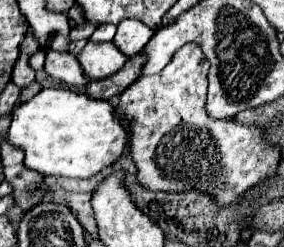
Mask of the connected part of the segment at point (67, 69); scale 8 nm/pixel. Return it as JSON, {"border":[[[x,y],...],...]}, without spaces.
{"border":[[[56,50],[46,51],[44,70],[48,72],[52,78],[64,80],[68,86],[74,86],[74,88],[90,82],[90,80],[82,74],[76,56],[74,56],[74,54],[68,54],[68,52],[62,54],[62,52],[56,52]]]}

